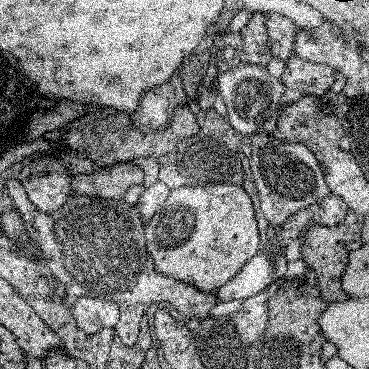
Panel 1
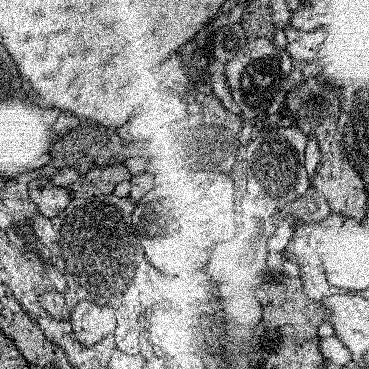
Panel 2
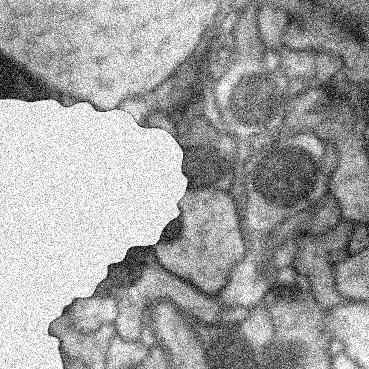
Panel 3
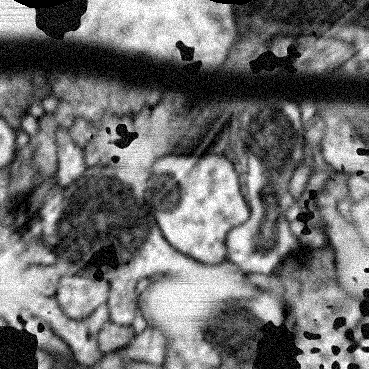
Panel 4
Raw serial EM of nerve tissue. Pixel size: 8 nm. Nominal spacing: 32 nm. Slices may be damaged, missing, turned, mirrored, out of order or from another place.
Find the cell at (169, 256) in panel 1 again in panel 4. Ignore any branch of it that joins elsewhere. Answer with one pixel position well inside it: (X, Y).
(192, 202)

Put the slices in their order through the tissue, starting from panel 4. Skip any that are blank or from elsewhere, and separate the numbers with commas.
4, 2, 3, 1

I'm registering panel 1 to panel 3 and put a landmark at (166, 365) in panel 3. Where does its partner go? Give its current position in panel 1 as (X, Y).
(161, 366)

